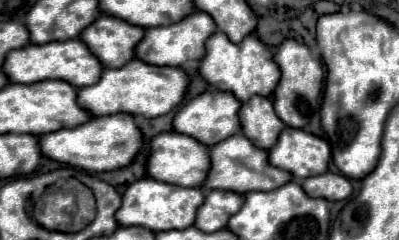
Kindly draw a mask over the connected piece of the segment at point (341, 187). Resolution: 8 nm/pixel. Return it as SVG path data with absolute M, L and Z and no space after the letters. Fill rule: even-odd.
M326 172L326 174L310 176L302 180L302 190L308 196L324 198L324 200L346 200L352 194L350 180L334 172Z

